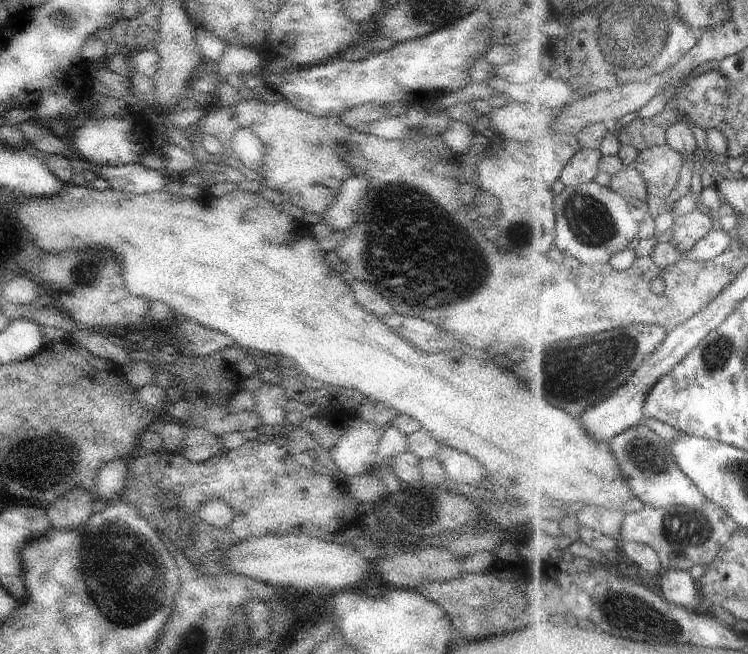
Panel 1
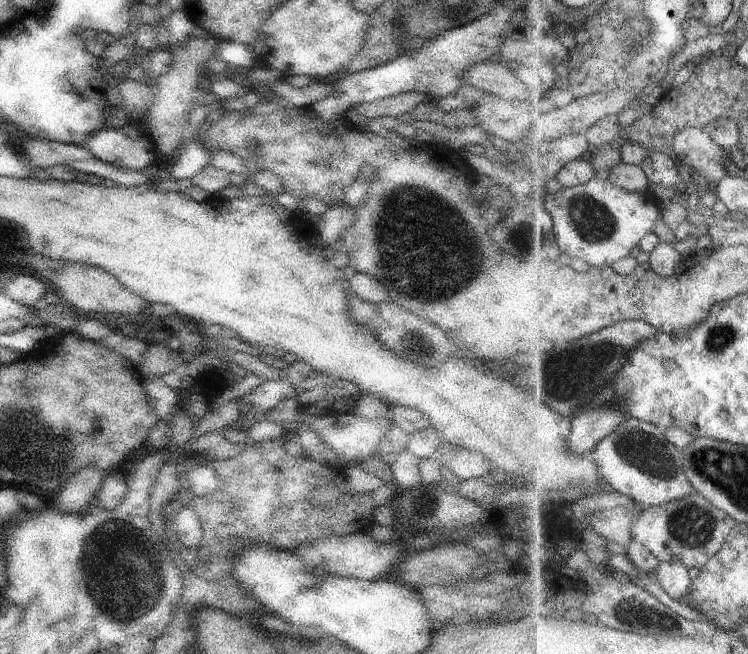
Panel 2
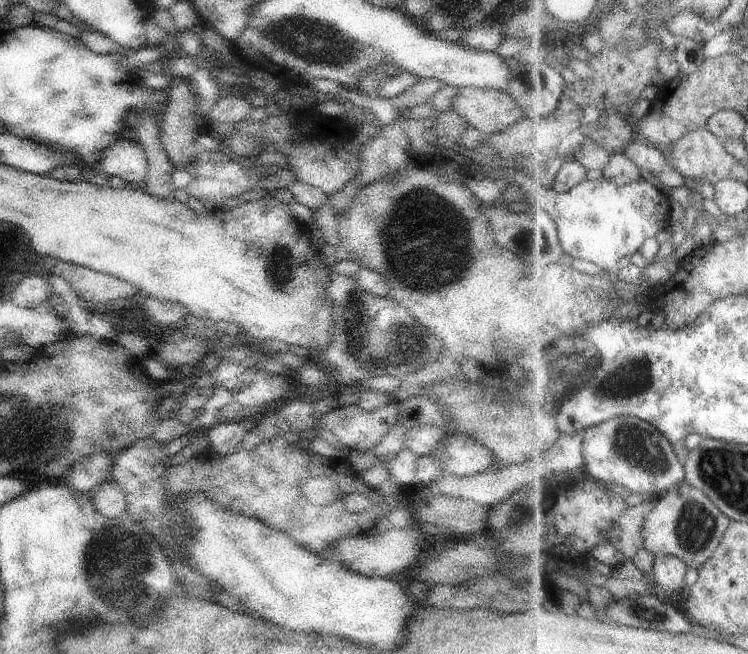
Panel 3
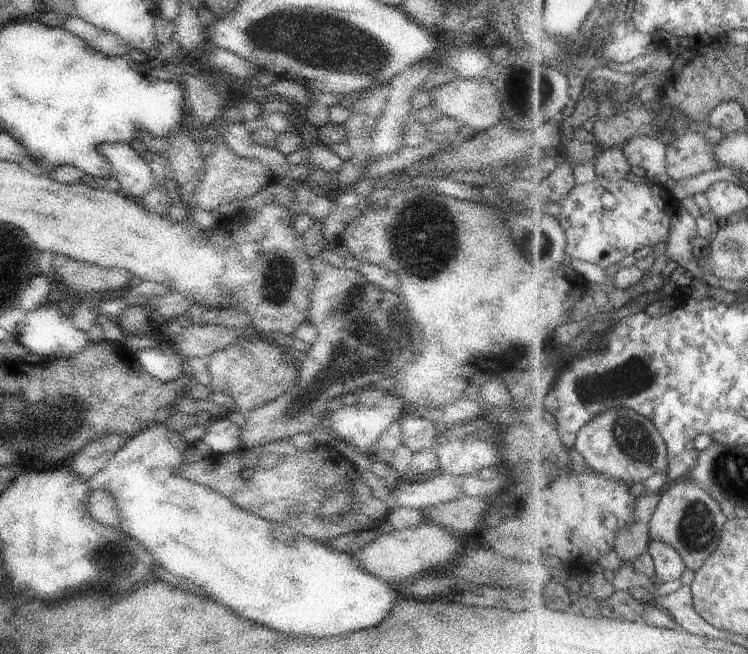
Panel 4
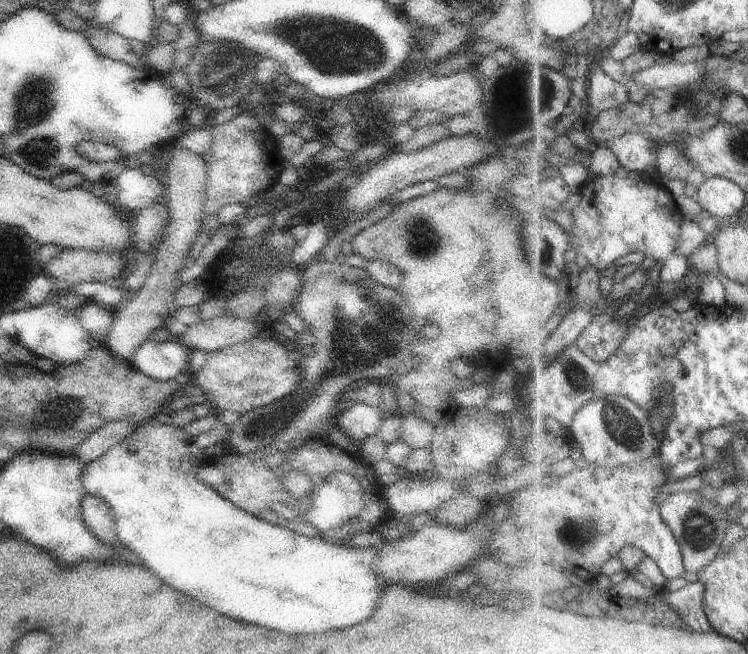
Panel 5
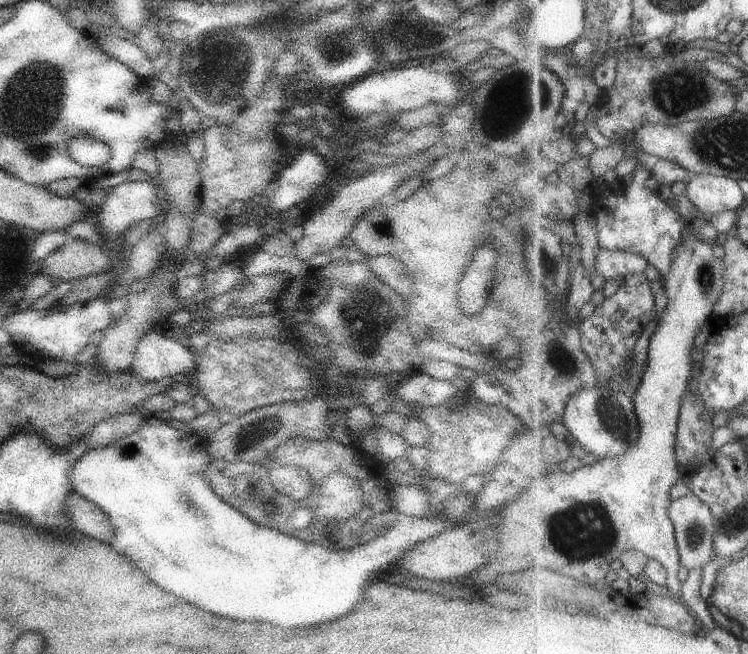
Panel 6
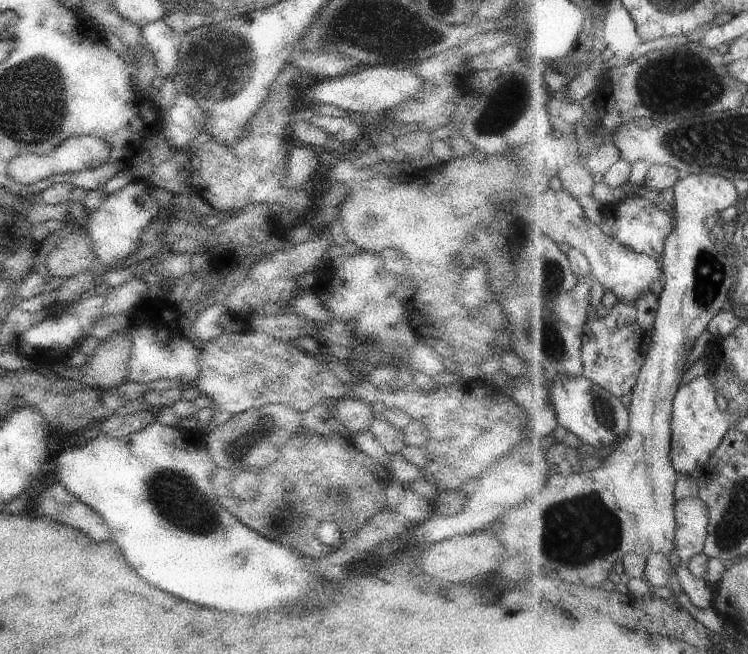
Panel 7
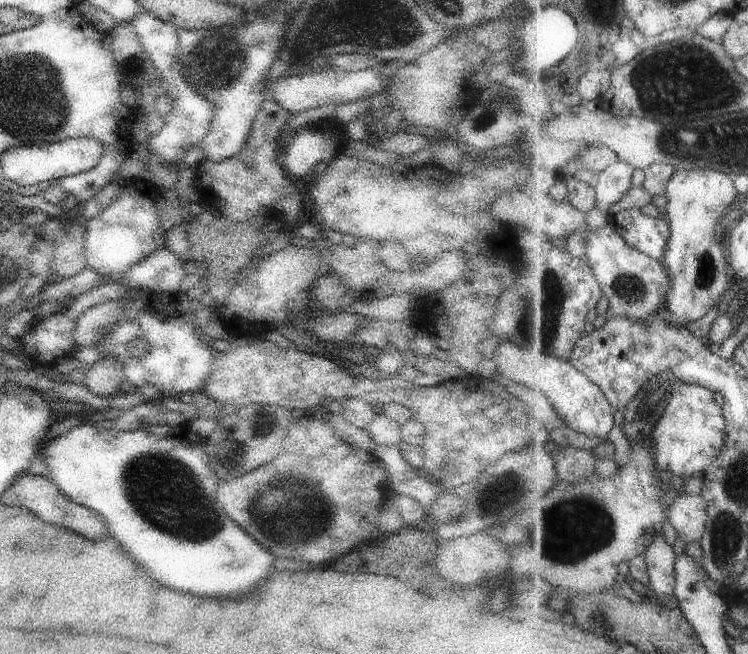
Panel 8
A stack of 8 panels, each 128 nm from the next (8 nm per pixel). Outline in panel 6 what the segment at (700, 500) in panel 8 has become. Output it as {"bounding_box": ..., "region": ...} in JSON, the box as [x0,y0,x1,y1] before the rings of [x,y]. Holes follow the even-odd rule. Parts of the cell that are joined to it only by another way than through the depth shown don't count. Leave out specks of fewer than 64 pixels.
{"bounding_box":[669,496,715,568],"region":[[[684,496],[674,499],[669,516],[676,524],[681,567],[703,568],[715,555],[715,520],[709,505],[698,496]]]}

